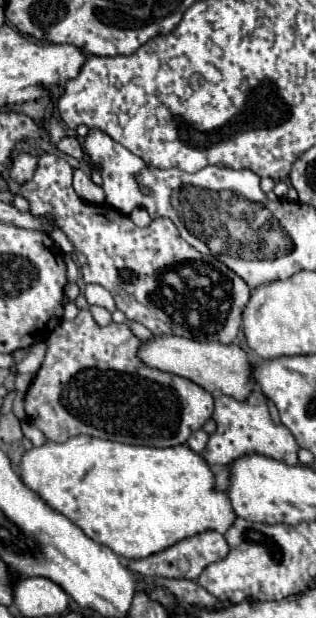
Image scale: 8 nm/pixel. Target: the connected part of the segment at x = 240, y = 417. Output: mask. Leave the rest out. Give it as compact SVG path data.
M255 389L251 393L251 397L243 403L233 397L217 397L213 419L217 423L217 429L215 429L215 433L209 435L209 443L207 443L205 451L201 453L209 465L231 465L235 459L247 457L247 455L263 455L263 457L271 457L275 461L283 461L287 465L299 463L297 461L297 451L299 451L297 441L293 439L293 435L287 427L275 425L271 421L267 405L265 405L265 397L259 389Z

